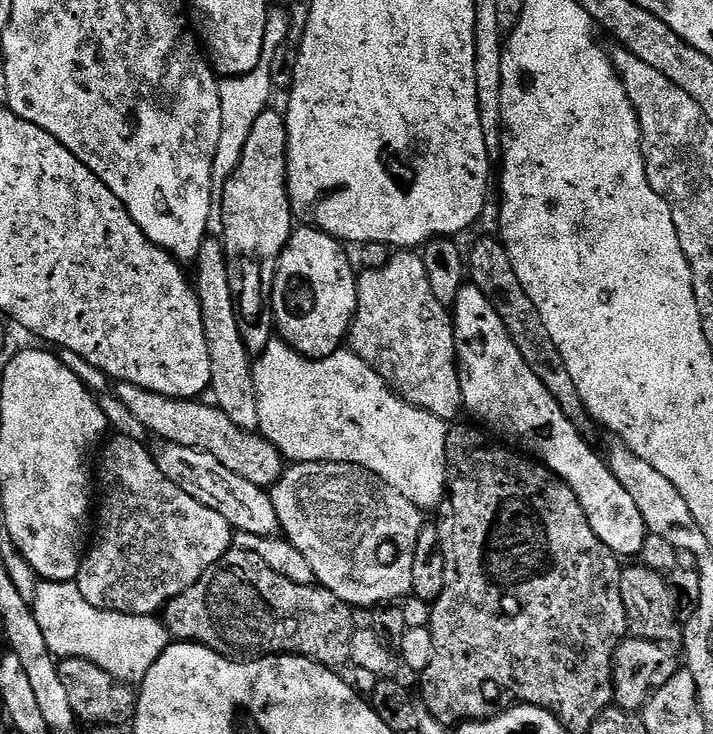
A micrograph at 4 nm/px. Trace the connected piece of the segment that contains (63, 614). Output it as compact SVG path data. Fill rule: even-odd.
M40 582L34 588L34 611L36 614L38 626L41 627L42 634L45 636L46 646L49 648L52 656L56 658L82 658L94 662L102 670L106 670L106 674L110 674L122 684L136 686L144 679L144 675L150 670L150 666L154 666L154 662L158 662L158 658L167 650L170 643L170 633L163 623L159 624L156 616L131 616L125 612L108 612L105 608L95 608L90 602L86 602L86 598L80 593L79 587L72 582Z

